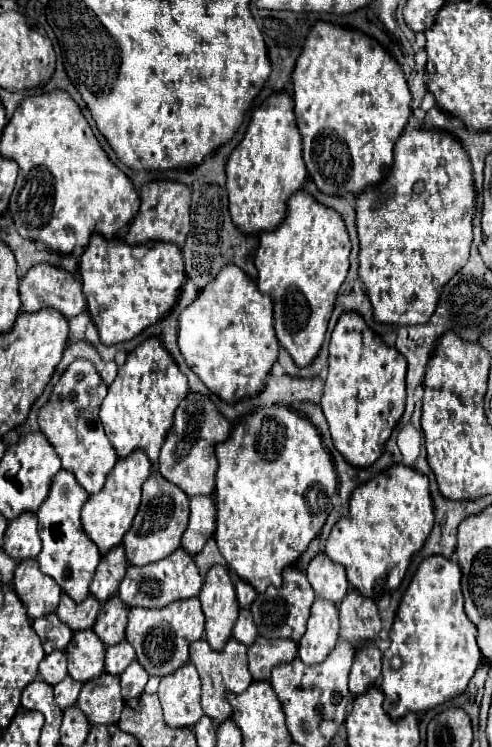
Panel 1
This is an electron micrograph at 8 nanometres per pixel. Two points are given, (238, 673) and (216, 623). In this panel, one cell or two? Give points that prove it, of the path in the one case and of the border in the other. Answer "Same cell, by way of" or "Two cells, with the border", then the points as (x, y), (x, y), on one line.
Two cells, with the border (203, 638), (209, 643), (209, 646), (211, 646), (213, 650), (221, 651), (222, 649), (224, 649), (224, 647), (227, 645), (227, 642), (232, 637)

